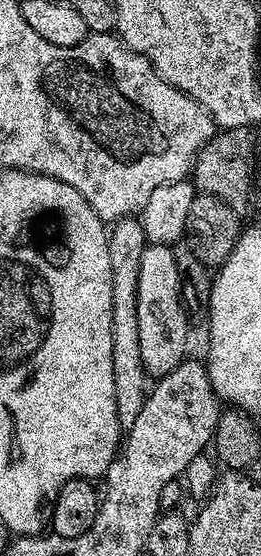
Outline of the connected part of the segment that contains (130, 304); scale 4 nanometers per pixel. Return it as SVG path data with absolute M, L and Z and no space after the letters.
M138 217L121 218L114 223L109 234L111 251L111 283L113 284L113 312L111 335L113 336L113 384L119 409L120 423L134 422L143 408L143 399L149 393L149 378L143 368L139 347L139 321L137 320L137 284L143 250L149 245L147 233Z

